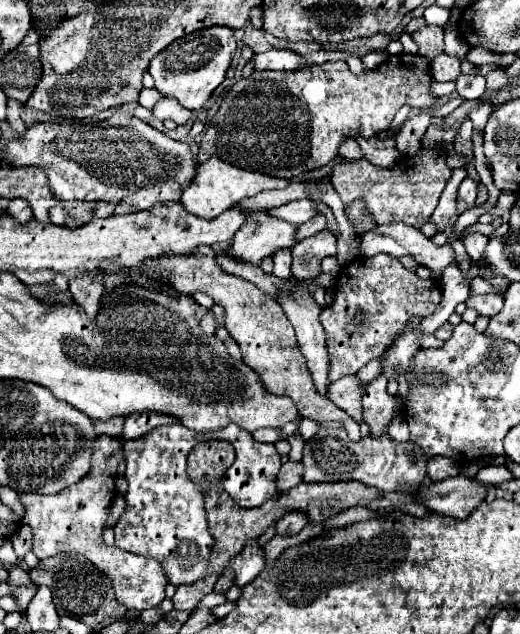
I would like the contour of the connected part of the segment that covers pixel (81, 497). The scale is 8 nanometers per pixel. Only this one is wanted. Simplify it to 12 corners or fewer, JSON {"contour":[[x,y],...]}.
{"contour":[[94,439],[88,475],[22,495],[38,559],[66,551],[112,581],[118,603],[164,601],[160,563],[102,539],[122,443]]}

